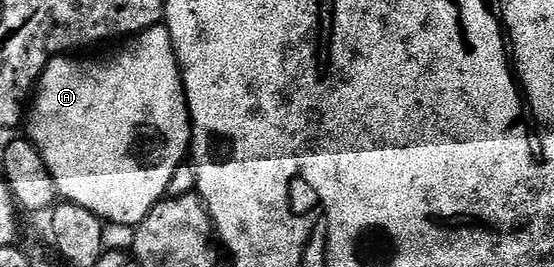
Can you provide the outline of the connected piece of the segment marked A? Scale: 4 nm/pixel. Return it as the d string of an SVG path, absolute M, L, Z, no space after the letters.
M163 24L151 26L141 34L135 35L123 44L117 45L113 54L104 54L101 58L80 58L84 56L61 56L52 58L40 74L40 81L36 83L34 93L30 98L30 105L26 110L26 137L33 142L54 184L56 193L65 202L72 202L76 206L94 212L105 223L126 224L137 227L140 221L154 209L156 203L167 195L167 185L174 174L174 170L185 161L190 150L192 140L192 119L188 116L188 99L184 97L184 80L176 61L176 53L168 35L168 28Z

